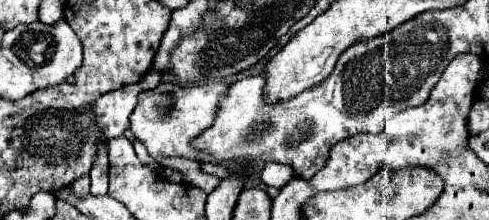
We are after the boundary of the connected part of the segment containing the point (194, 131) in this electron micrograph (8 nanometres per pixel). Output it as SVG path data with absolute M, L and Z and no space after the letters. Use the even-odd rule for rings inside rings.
M219 81L199 83L193 87L179 83L161 83L157 89L139 95L139 103L131 113L131 131L147 147L149 155L155 161L163 157L187 157L205 161L205 155L191 147L191 139L211 127L223 93L227 93L227 85Z

